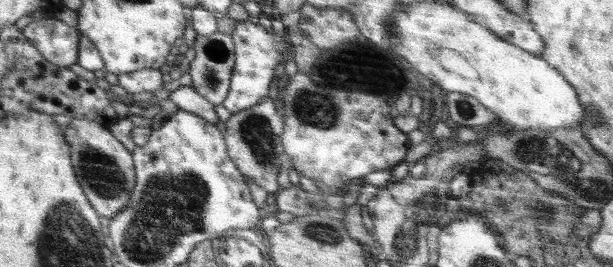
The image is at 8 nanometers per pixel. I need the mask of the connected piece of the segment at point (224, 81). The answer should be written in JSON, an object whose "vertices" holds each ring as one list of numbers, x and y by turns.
{"vertices":[[218,30,210,36,197,34,193,47,196,50,196,54,194,60,191,62,189,71,193,89,214,106,222,104,229,93,231,74,235,66,235,46,233,45,233,38,231,35]]}

